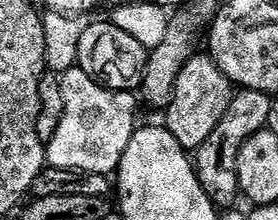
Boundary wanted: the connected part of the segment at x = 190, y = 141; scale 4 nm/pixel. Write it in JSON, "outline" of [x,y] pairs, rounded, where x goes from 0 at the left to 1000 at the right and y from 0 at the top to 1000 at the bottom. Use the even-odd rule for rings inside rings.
{"outline":[[[698,245],[644,318],[626,382],[622,432],[608,441],[590,559],[604,591],[673,682],[705,682],[745,645],[745,627],[788,573],[817,482],[831,464],[845,400],[788,318],[781,286],[745,245]]]}

